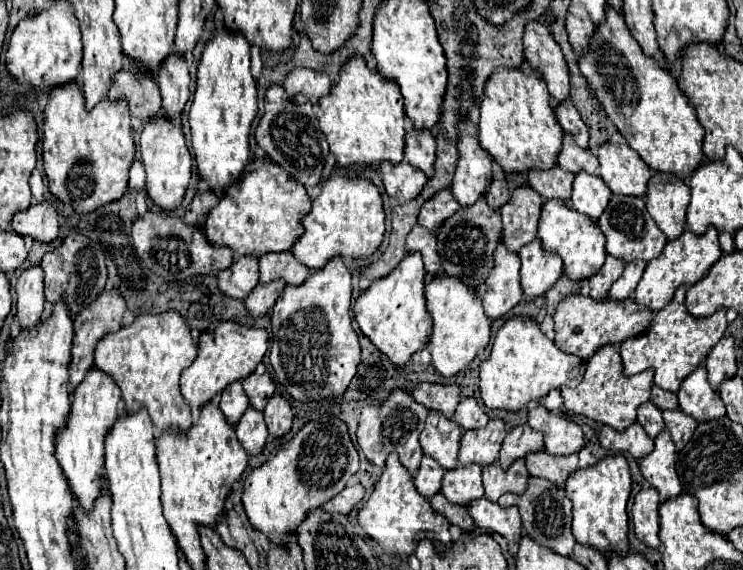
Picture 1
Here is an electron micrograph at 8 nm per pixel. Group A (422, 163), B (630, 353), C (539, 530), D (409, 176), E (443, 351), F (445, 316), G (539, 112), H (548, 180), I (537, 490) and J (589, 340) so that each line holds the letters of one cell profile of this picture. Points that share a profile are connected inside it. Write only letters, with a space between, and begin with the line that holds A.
A
B
C I
D
E F
G
H
J

